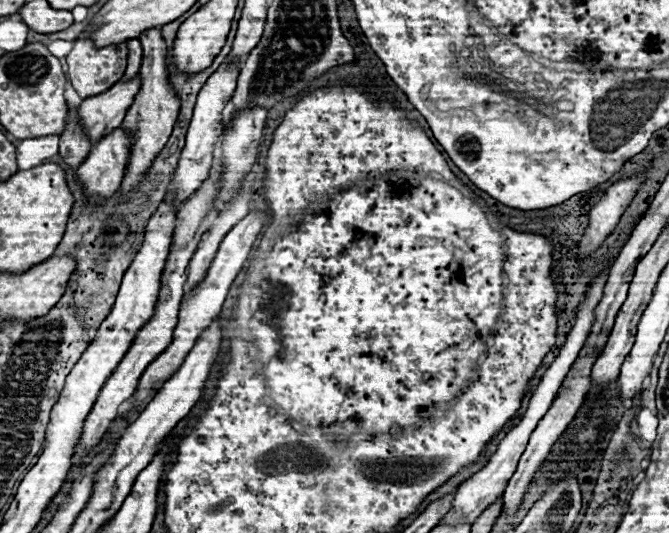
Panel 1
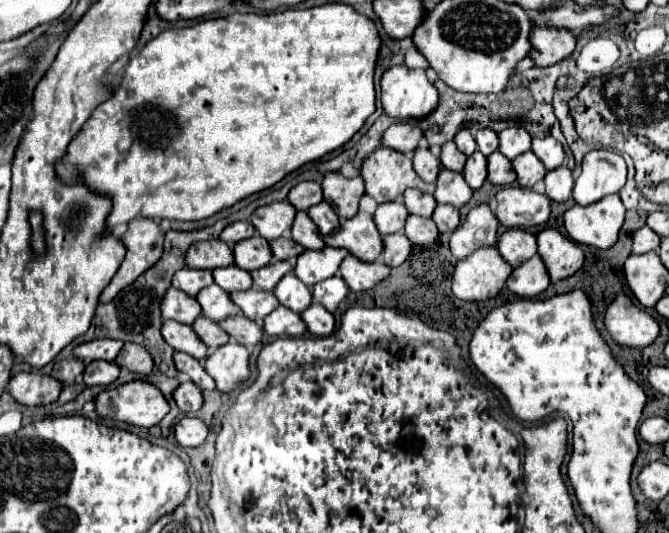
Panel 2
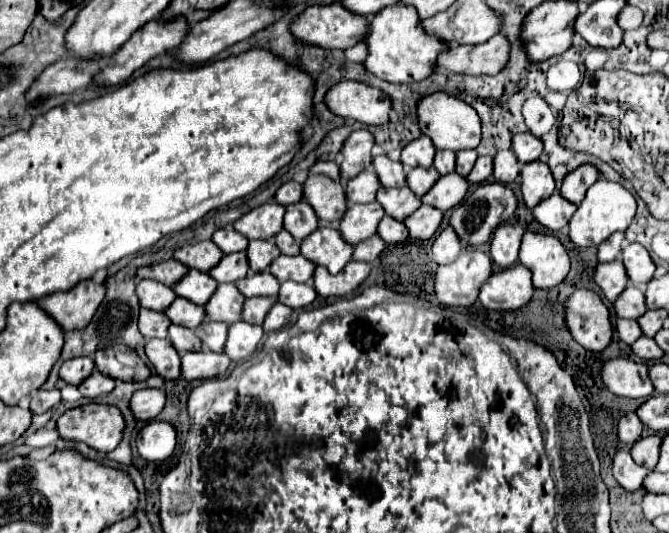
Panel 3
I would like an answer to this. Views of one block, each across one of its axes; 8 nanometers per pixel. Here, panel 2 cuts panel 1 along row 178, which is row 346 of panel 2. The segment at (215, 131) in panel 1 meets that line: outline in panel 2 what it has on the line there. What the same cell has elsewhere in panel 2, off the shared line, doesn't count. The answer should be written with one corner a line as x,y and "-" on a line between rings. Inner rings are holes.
164,320
162,324
162,338
180,352
186,352
198,360
204,360
206,356
206,346
202,344
202,340
198,340
196,332
192,330
192,326
176,322
176,320

